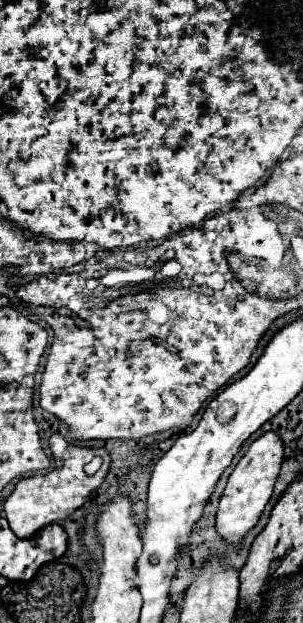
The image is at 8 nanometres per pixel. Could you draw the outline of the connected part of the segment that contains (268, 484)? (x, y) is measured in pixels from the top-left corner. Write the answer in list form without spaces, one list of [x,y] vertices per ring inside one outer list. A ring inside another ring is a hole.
[[[276,431],[262,433],[242,455],[242,459],[238,461],[238,465],[234,467],[234,471],[228,477],[228,483],[222,493],[218,513],[216,513],[216,529],[226,541],[238,545],[242,541],[242,537],[258,523],[258,517],[264,511],[264,507],[272,495],[282,459],[284,459],[284,445]]]

